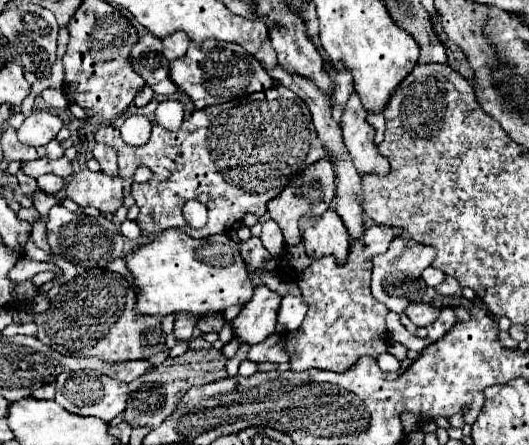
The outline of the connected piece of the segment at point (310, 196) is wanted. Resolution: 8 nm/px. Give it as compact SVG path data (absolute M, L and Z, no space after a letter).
M322 157L320 161L312 163L302 171L302 183L290 183L284 187L280 195L268 201L268 215L282 227L284 231L284 243L286 245L296 245L300 243L300 229L298 229L298 219L302 215L312 215L312 217L322 217L334 203L334 169L330 159Z

